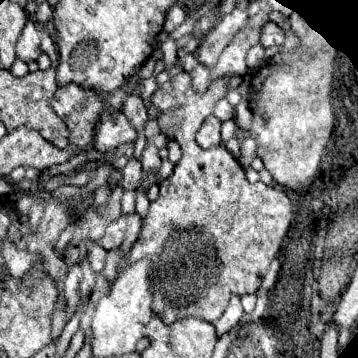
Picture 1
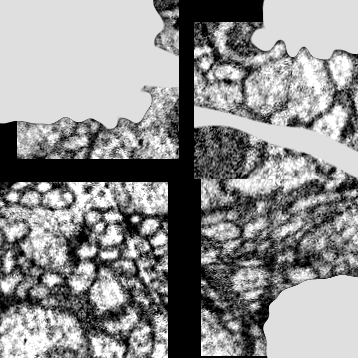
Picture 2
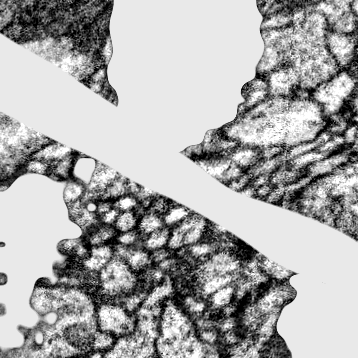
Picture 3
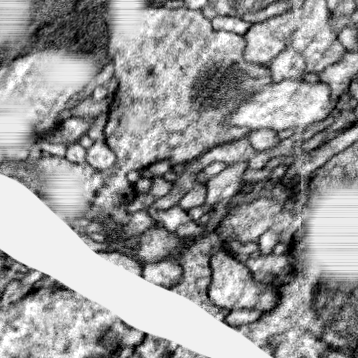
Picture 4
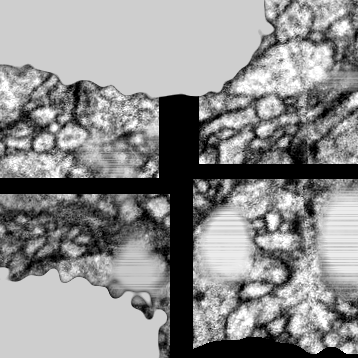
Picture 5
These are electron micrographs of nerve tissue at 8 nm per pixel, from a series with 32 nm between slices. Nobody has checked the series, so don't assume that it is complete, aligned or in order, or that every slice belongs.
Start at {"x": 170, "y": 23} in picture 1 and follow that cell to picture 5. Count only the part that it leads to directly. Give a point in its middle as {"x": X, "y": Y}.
{"x": 16, "y": 270}

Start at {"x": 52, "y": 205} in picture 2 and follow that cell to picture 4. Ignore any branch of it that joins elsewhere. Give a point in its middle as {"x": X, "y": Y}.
{"x": 100, "y": 156}

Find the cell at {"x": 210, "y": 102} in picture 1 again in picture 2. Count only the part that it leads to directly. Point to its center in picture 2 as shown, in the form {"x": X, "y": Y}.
{"x": 166, "y": 117}

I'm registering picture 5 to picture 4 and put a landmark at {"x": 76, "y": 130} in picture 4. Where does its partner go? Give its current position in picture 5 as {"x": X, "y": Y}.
{"x": 44, "y": 118}

